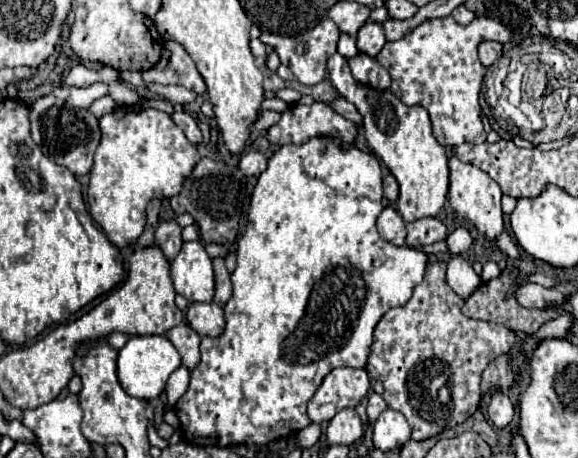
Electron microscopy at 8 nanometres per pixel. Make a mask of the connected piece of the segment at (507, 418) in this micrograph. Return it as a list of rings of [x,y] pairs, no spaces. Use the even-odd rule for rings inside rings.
[[[497,393],[491,397],[491,403],[489,403],[489,419],[491,423],[497,427],[497,429],[505,429],[511,425],[513,421],[513,415],[515,415],[515,409],[509,401],[509,397],[505,393]]]

